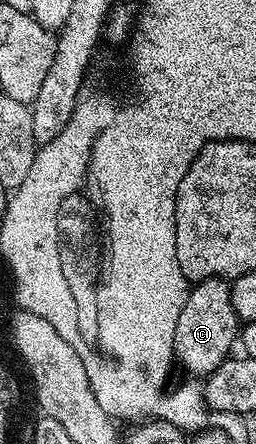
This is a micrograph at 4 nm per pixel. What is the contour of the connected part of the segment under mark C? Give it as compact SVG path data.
M213 277L197 282L184 303L184 311L180 311L180 319L176 319L174 356L177 364L182 364L195 378L205 378L228 360L232 353L230 348L236 345L239 337L240 322L232 307L230 281Z

